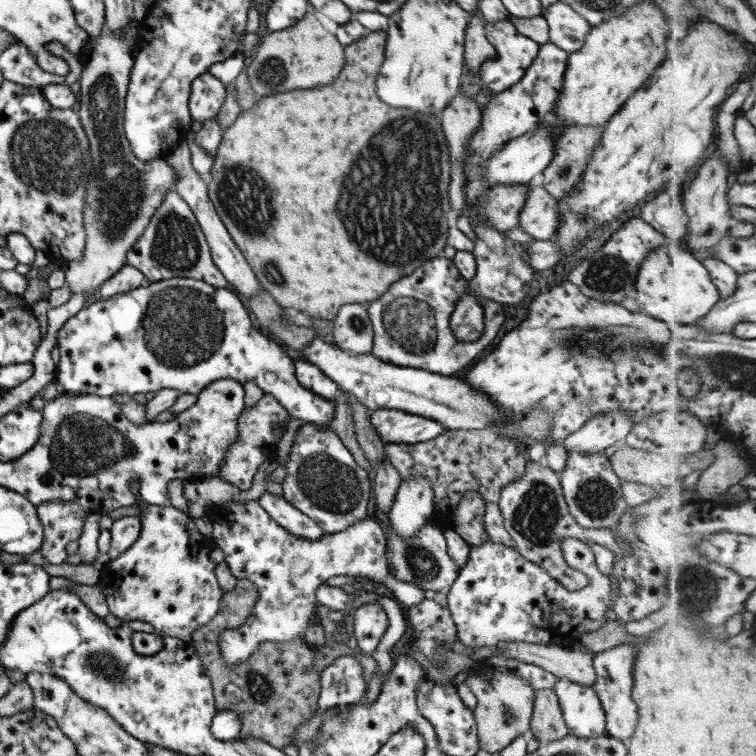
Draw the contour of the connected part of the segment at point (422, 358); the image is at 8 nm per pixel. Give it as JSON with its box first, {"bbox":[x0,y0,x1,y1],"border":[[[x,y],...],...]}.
{"bbox":[367,254,505,377],"border":[[[441,254],[422,262],[409,276],[393,282],[385,294],[369,304],[367,314],[373,333],[370,353],[385,364],[421,369],[447,377],[469,369],[473,360],[493,344],[505,320],[505,310],[500,302],[480,297],[478,303],[484,316],[483,330],[477,340],[459,341],[451,332],[449,317],[465,291],[467,279],[459,274],[452,260]]]}

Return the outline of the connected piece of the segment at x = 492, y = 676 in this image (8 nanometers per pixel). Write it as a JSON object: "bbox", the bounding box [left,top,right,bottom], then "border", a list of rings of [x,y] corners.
{"bbox":[464,671,535,754],"border":[[[490,671],[477,672],[464,680],[476,698],[476,705],[472,708],[476,722],[478,748],[491,754],[498,754],[515,737],[529,732],[532,713],[532,700],[535,690],[528,682],[515,677],[508,672]]]}

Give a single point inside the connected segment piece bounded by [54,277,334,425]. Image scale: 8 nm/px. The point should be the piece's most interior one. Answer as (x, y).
(178, 333)

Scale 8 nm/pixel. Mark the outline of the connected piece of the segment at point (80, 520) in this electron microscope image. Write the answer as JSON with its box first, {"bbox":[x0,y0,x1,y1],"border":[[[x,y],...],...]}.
{"bbox":[35,501,86,565],"border":[[[54,501],[51,504],[39,504],[35,508],[43,536],[38,554],[47,565],[65,563],[69,557],[65,545],[79,538],[86,514],[73,502]]]}

